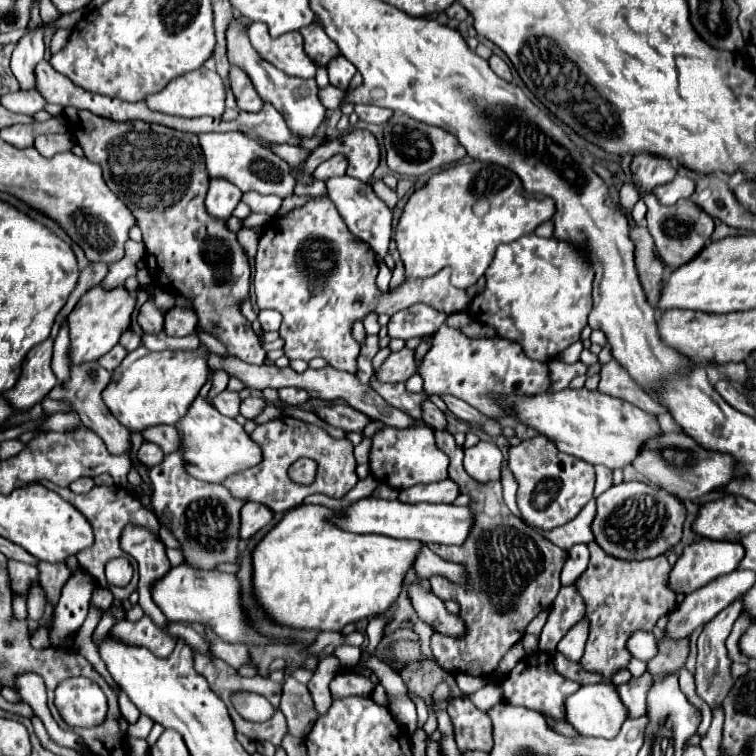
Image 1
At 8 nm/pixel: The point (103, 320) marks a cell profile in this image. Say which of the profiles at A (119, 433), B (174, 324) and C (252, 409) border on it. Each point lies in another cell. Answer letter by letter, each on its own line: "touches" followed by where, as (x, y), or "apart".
A: touches (84, 362)
B: apart
C: apart

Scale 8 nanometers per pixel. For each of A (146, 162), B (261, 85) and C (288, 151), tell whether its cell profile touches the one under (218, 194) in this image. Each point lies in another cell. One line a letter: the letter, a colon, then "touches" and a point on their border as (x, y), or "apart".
A: touches (206, 208)
B: apart
C: apart

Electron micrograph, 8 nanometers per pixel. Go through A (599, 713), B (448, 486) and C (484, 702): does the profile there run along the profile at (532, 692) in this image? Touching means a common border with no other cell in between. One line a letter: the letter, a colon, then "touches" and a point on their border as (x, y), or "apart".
A: touches (566, 698)
B: apart
C: touches (501, 691)

